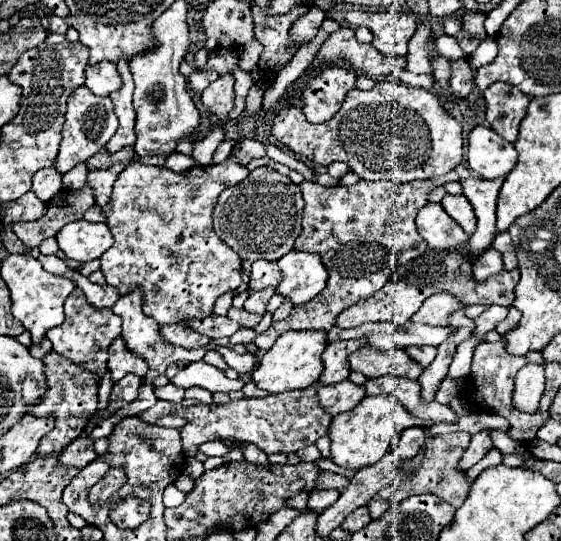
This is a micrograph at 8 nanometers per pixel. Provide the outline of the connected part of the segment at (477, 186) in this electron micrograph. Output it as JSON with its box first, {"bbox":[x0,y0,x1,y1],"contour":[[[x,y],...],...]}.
{"bbox":[459,176,503,260],"contour":[[[471,176],[467,180],[459,180],[463,184],[463,196],[473,204],[477,214],[477,230],[469,238],[469,250],[473,260],[491,246],[491,240],[497,234],[495,228],[495,208],[497,208],[497,194],[501,190],[503,180],[483,180]]]}

